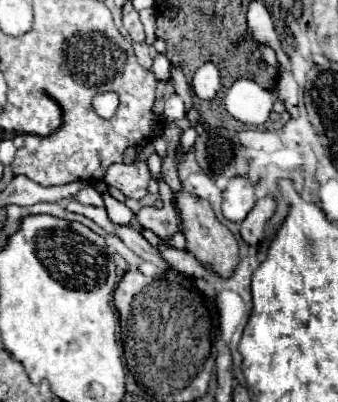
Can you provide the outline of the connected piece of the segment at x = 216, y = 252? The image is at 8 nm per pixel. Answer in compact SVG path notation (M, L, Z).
M163 125L160 136L164 137L168 143L168 155L166 159L162 160L162 176L173 191L174 199L176 199L176 209L180 213L182 231L186 237L186 251L190 251L196 259L200 259L202 263L212 267L220 277L230 277L238 265L238 241L232 235L232 231L216 219L214 209L206 199L200 199L188 191L184 191L184 187L180 185L177 163L174 159L174 151L180 140L180 129L178 127L170 129L168 125Z

